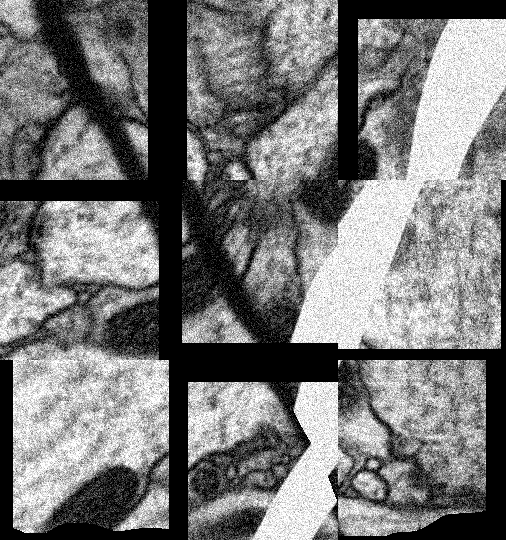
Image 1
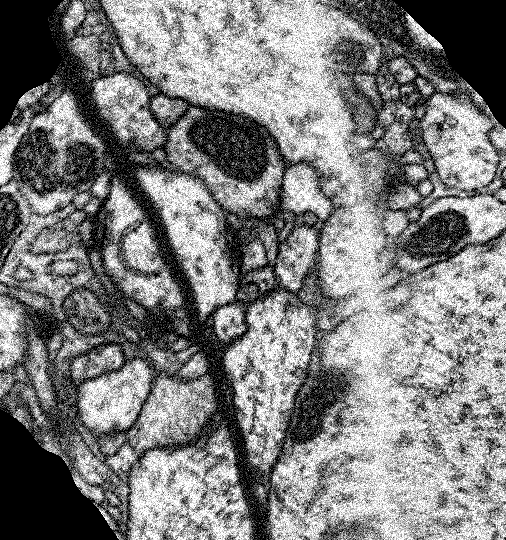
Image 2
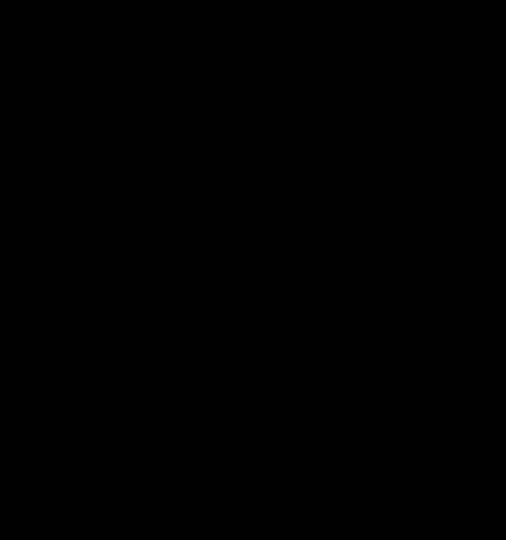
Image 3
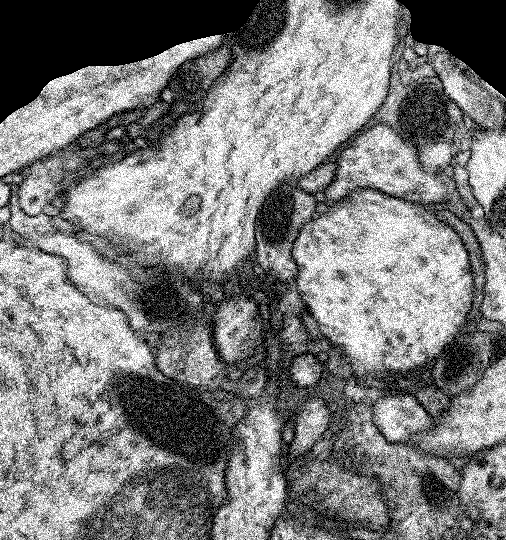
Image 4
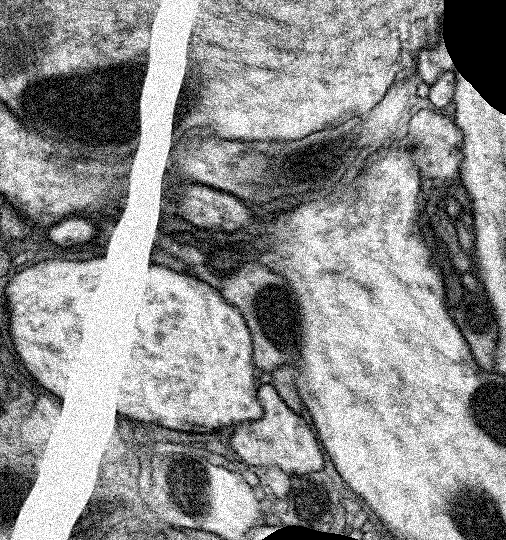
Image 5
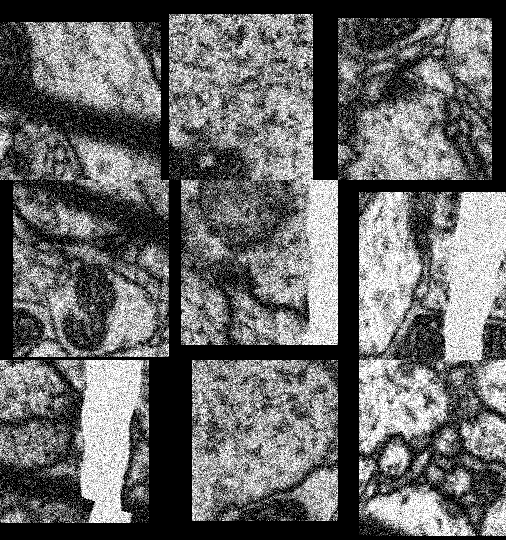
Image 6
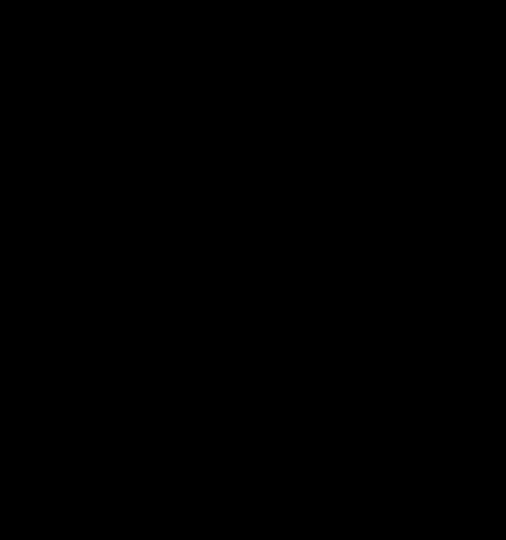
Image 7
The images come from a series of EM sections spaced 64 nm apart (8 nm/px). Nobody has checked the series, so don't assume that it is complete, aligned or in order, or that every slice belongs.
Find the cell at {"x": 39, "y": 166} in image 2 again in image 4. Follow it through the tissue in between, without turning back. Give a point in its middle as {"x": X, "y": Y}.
{"x": 505, "y": 182}

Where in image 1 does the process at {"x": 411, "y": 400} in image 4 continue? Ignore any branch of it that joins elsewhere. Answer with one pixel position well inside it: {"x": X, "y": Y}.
{"x": 107, "y": 69}

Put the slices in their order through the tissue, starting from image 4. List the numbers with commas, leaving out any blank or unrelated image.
4, 5, 1, 6, 2

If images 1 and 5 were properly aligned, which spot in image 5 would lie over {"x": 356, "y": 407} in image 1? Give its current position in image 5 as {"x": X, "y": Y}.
{"x": 372, "y": 121}

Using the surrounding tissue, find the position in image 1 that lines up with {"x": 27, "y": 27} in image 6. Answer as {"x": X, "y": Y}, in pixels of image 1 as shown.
{"x": 205, "y": 315}

